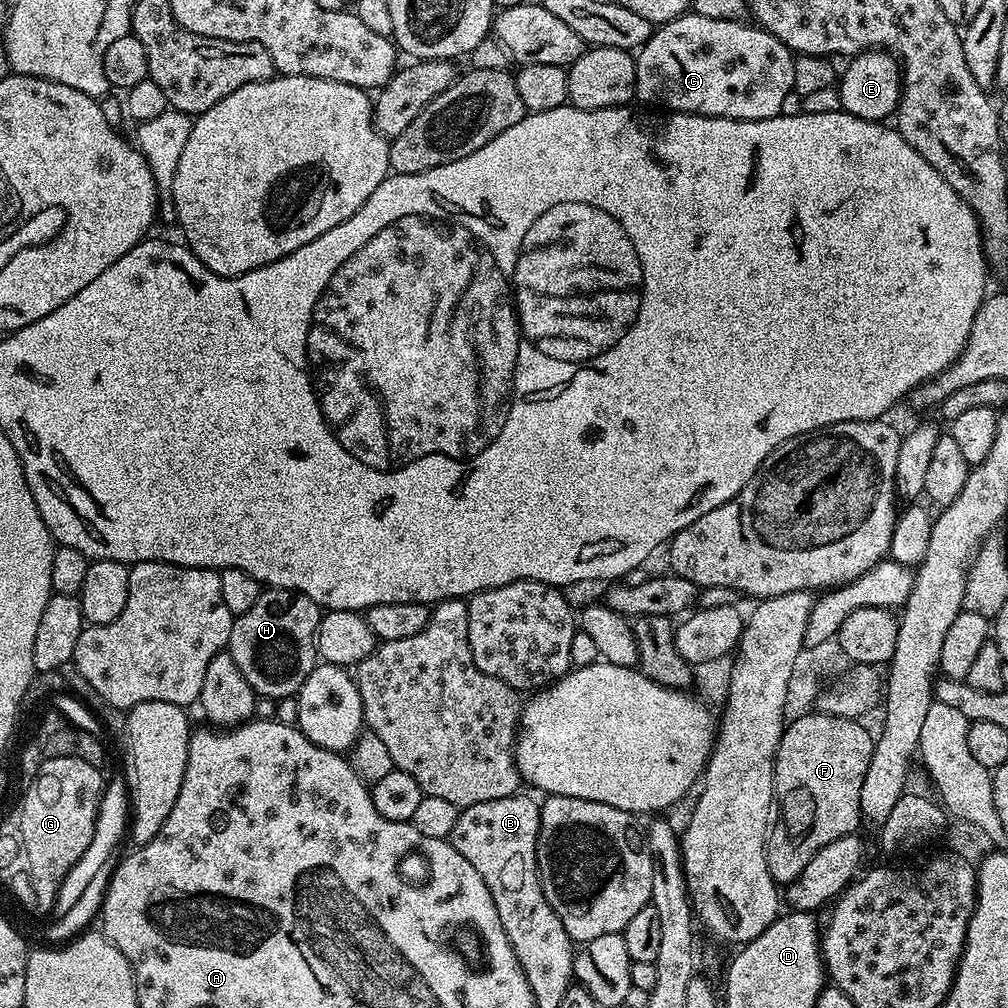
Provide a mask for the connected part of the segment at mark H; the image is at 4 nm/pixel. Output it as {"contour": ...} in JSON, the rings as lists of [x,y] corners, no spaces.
{"contour":[[[268,588],[261,591],[258,602],[246,610],[246,614],[235,617],[230,630],[226,651],[234,658],[234,666],[242,670],[242,678],[250,682],[257,697],[268,700],[284,700],[295,697],[306,678],[315,670],[318,663],[316,655],[316,631],[320,625],[322,609],[306,594],[293,592],[290,588]]]}

